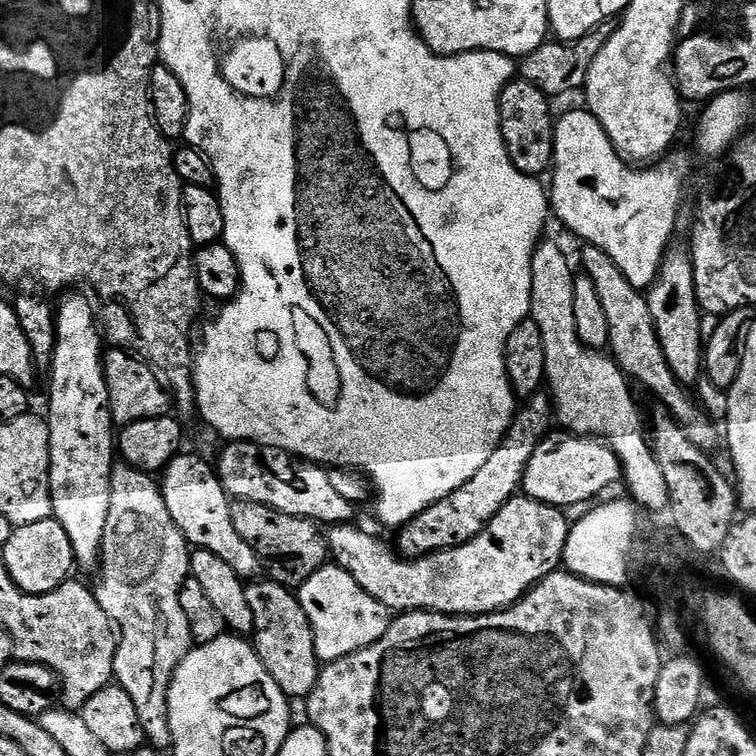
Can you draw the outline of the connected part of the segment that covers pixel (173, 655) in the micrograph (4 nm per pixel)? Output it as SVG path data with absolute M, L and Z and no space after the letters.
M120 462L112 469L110 514L102 534L100 577L94 583L98 606L118 633L114 680L134 702L145 741L157 750L172 747L168 687L194 641L182 614L180 587L190 576L190 545L166 510L160 484L141 468Z

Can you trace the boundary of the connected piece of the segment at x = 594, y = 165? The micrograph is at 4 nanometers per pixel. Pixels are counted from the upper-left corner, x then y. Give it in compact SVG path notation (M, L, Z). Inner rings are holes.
M587 110L581 112L568 112L564 117L555 121L556 141L554 142L554 154L552 155L552 167L550 169L550 177L552 176L552 188L550 184L550 208L556 216L573 232L576 236L585 236L583 239L587 243L598 246L602 250L606 250L606 254L610 254L610 258L614 258L614 262L618 262L618 270L622 270L622 274L626 274L626 279L630 282L630 286L647 290L652 287L652 283L656 281L656 275L660 269L660 263L664 260L664 253L668 251L673 243L672 235L676 232L676 219L680 216L680 207L684 204L684 187L688 184L688 164L680 156L672 156L668 154L659 161L660 168L652 168L656 166L633 166L629 161L625 160L616 148L610 142L610 138L606 134L606 130L602 130L602 126L598 122L598 118L594 118L594 114Z

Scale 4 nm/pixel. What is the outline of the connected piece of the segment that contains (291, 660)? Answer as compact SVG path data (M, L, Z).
M260 578L247 585L246 602L254 616L254 647L262 666L266 666L270 678L278 682L285 696L307 698L318 682L322 662L316 657L314 634L297 593L283 584Z

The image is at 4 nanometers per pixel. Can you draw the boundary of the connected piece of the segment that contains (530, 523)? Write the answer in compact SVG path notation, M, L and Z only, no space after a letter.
M517 494L506 502L506 506L502 506L502 510L498 510L498 514L492 516L490 523L470 542L415 558L401 558L393 549L392 553L378 537L355 528L357 525L352 522L331 525L326 539L329 557L346 570L350 578L354 578L354 582L370 594L370 598L382 602L382 606L393 613L441 612L444 616L487 616L490 612L512 607L544 577L561 567L570 531L570 520L564 516L567 515L561 509Z

